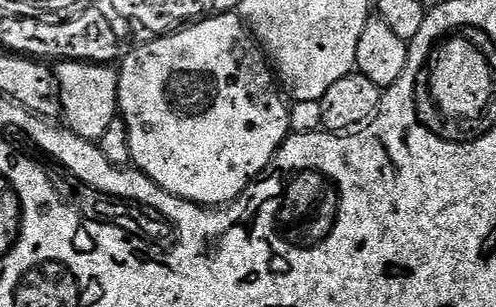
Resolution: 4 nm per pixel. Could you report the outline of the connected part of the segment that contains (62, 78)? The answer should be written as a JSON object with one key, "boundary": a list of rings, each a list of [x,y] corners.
{"boundary":[[[76,59],[71,63],[64,63],[59,70],[55,70],[55,78],[58,82],[60,93],[60,107],[63,116],[68,116],[67,124],[73,134],[79,140],[89,143],[99,142],[102,135],[106,135],[106,127],[118,119],[118,83],[120,82],[119,72],[115,68],[107,69],[104,63],[85,63],[83,60]]]}

